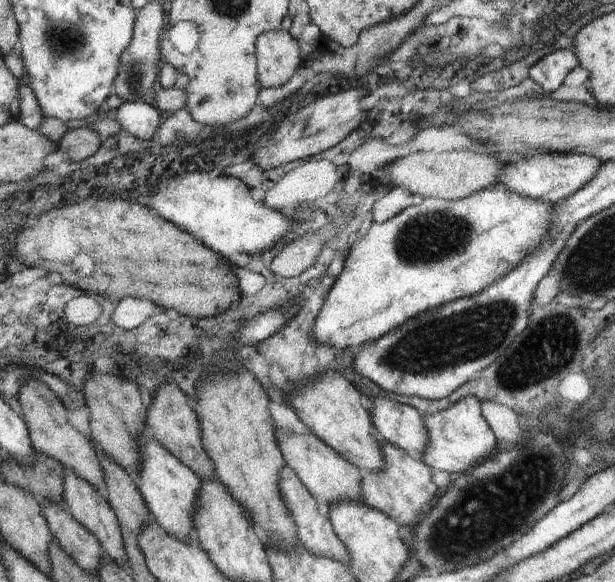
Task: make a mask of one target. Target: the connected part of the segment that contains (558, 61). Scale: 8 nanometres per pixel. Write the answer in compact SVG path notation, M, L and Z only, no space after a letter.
M560 49L539 60L528 73L528 77L543 87L549 94L564 85L567 74L580 65L573 49Z

